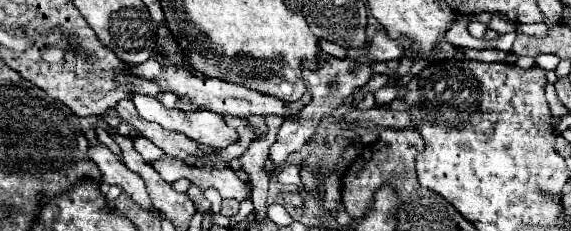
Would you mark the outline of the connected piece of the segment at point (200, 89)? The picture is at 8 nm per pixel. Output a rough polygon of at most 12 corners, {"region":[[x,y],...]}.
{"region":[[157,59],[127,73],[219,115],[295,113],[245,85],[197,77]]}

